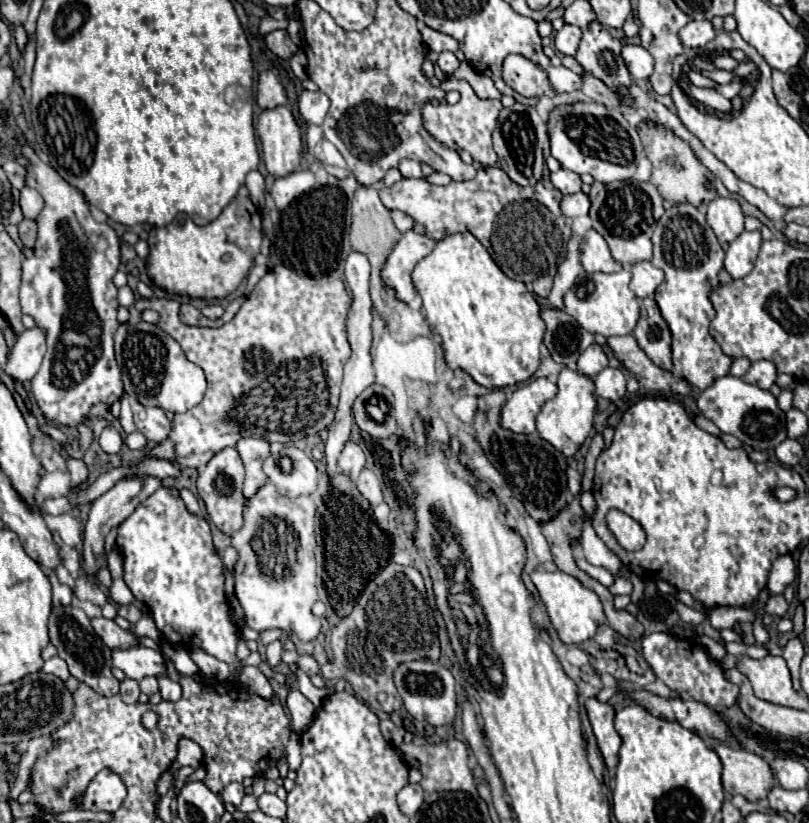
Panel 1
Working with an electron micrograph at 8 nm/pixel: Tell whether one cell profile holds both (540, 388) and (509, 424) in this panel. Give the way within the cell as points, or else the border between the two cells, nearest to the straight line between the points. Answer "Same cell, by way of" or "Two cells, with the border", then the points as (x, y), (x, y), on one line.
Same cell, by way of (530, 399)

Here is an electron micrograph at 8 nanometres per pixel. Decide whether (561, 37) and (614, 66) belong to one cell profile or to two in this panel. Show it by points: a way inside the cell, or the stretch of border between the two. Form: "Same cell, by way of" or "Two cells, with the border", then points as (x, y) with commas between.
Two cells, with the border (575, 57), (576, 52), (578, 51), (578, 46), (580, 45), (580, 40), (583, 31)

